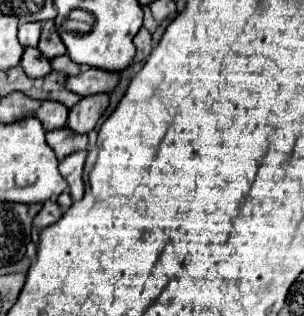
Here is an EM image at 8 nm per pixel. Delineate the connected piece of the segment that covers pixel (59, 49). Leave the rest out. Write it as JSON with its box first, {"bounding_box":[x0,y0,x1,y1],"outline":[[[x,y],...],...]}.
{"bounding_box":[39,20,67,60],"outline":[[[47,20],[47,22],[43,24],[41,40],[39,40],[39,50],[41,50],[41,52],[43,52],[43,56],[45,56],[45,58],[49,58],[49,60],[53,60],[53,58],[57,58],[57,56],[67,54],[67,48],[65,48],[65,44],[63,44],[63,42],[61,42],[61,38],[59,38],[59,34],[57,34],[57,30],[55,30],[53,20]]]}

